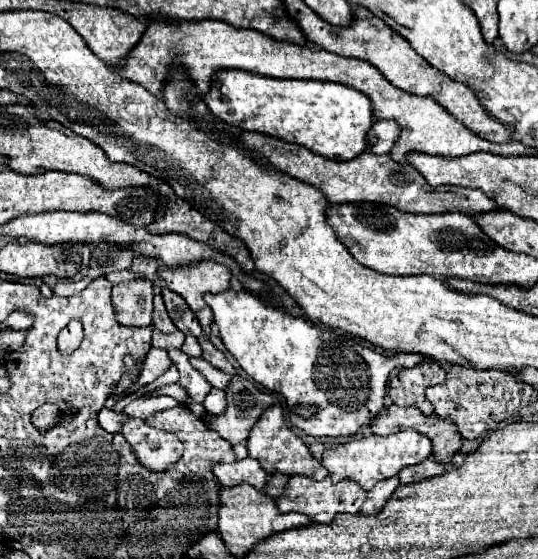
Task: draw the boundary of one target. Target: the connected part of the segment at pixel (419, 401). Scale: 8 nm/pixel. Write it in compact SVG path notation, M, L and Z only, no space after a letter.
M436 361L422 363L414 369L400 369L400 373L390 381L390 399L394 405L418 407L424 415L434 415L430 401L424 397L426 387L442 383L446 377L446 367Z

